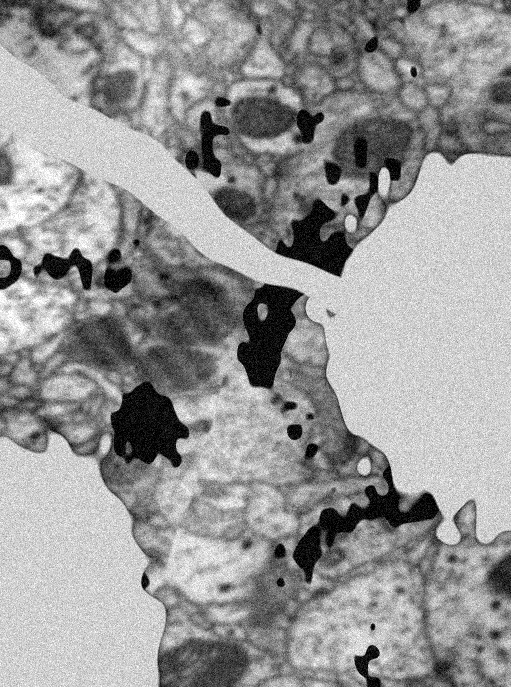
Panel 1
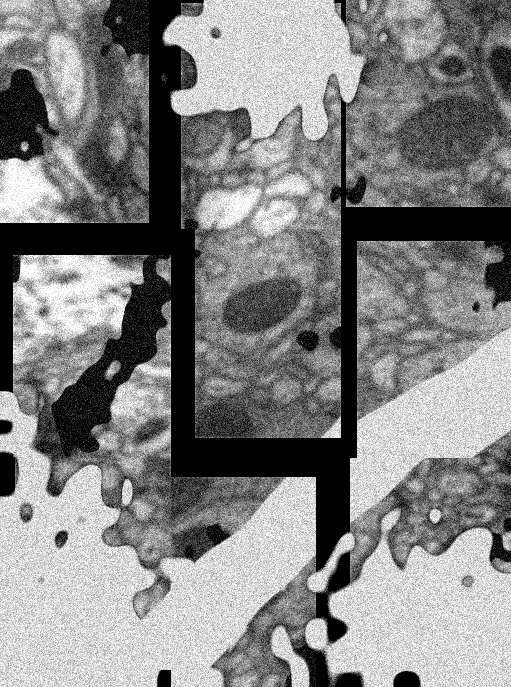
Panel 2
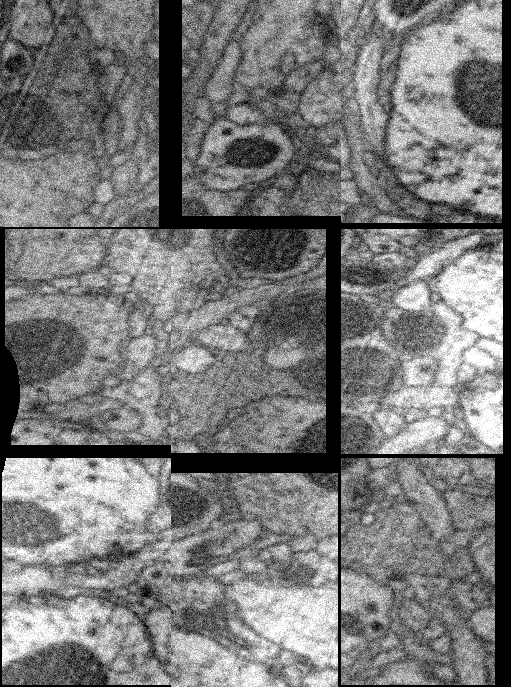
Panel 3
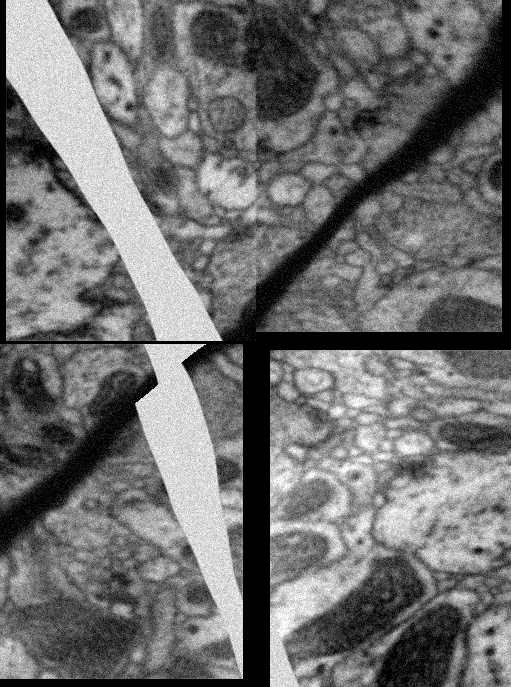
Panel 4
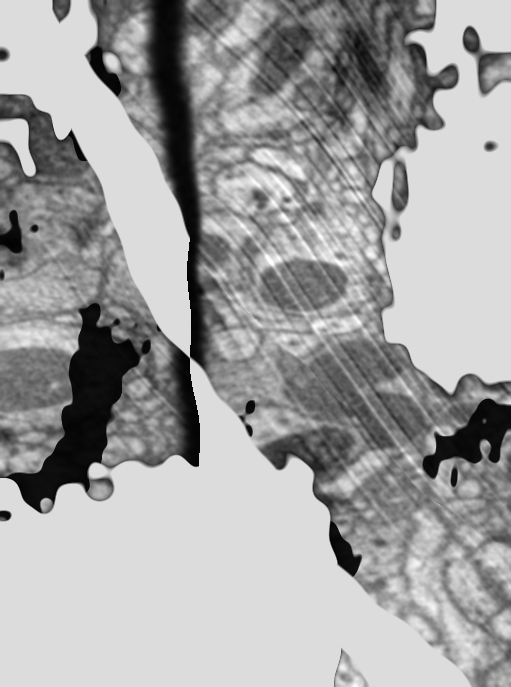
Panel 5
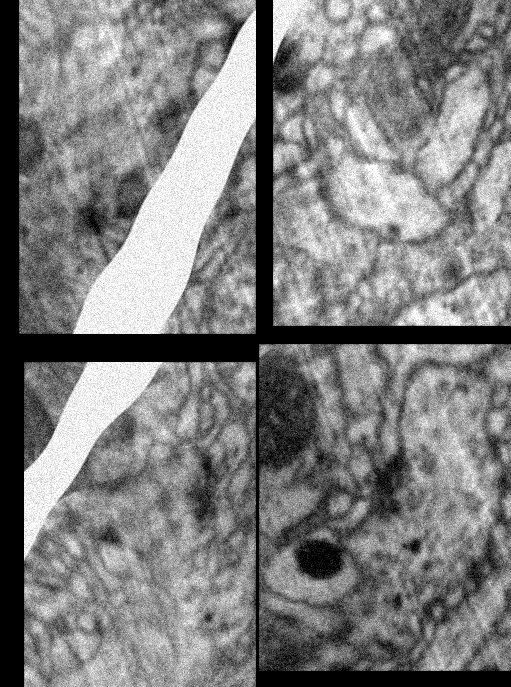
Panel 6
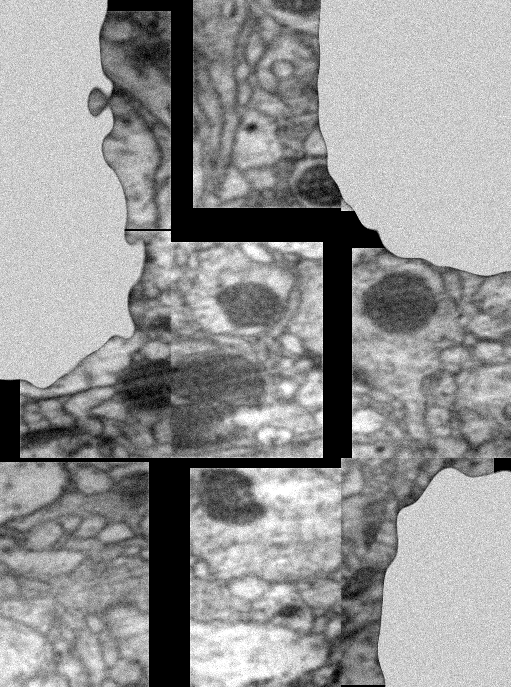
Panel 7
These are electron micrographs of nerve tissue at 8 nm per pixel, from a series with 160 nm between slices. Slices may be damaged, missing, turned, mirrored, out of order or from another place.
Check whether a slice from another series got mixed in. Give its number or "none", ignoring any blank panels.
6

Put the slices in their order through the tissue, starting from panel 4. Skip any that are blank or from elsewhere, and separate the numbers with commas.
4, 2, 5, 3, 7, 1

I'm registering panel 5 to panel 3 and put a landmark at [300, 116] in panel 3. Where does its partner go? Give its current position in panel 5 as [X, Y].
[317, 164]

